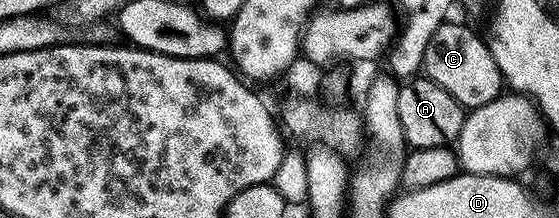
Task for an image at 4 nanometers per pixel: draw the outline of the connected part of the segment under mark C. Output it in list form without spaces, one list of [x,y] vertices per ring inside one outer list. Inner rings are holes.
[[[445,21],[430,39],[425,51],[423,74],[450,93],[465,109],[481,107],[499,99],[506,84],[485,36],[475,35],[464,23],[452,22]]]

